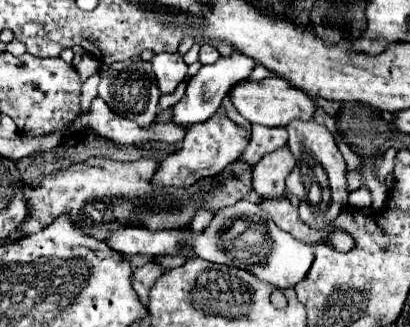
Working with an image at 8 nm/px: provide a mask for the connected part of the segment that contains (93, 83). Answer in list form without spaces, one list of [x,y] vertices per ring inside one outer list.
[[[92,75],[90,79],[86,79],[82,83],[82,95],[80,95],[80,109],[82,111],[88,111],[90,109],[90,103],[96,99],[96,89],[98,89],[98,83],[100,83],[100,75]]]

